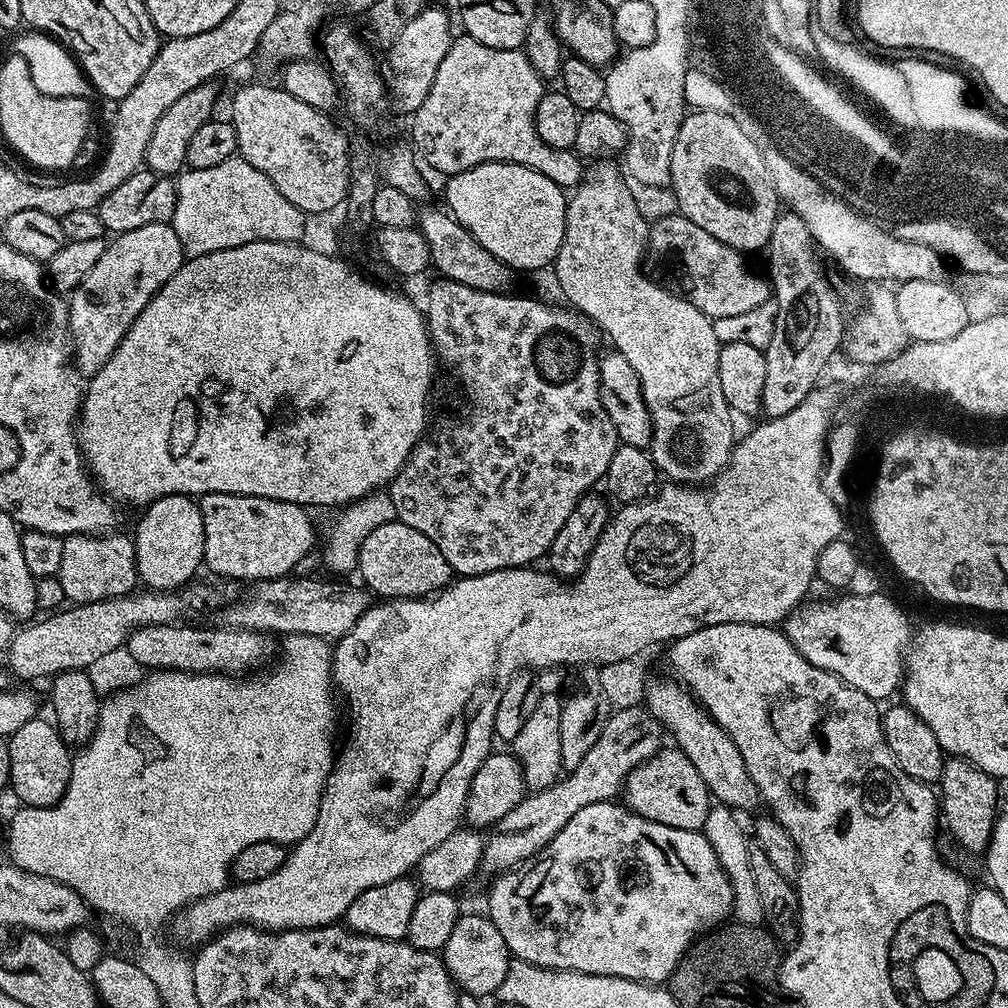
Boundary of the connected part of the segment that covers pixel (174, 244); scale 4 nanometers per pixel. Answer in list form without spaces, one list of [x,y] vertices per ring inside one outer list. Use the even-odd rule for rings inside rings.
[[[171,223],[138,226],[138,230],[130,230],[113,235],[105,243],[102,258],[94,262],[90,274],[82,278],[82,282],[67,297],[68,330],[71,343],[74,345],[74,364],[81,373],[91,374],[98,371],[105,362],[118,350],[122,338],[130,330],[130,326],[146,310],[150,298],[184,265],[186,257],[182,242],[178,242],[178,234]]]

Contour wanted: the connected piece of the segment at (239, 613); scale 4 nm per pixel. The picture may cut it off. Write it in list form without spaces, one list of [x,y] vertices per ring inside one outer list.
[[[298,577],[257,581],[246,598],[229,605],[225,623],[229,627],[265,634],[280,632],[284,636],[319,636],[321,639],[337,640],[353,629],[358,618],[362,618],[370,606],[369,593],[363,587]]]

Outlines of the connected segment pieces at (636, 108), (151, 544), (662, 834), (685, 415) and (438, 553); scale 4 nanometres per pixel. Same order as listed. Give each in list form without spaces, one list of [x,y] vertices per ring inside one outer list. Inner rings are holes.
[[[665,22],[654,34],[654,42],[650,42],[650,46],[625,51],[603,73],[606,90],[602,100],[607,111],[611,112],[614,118],[618,118],[618,122],[622,122],[624,130],[632,128],[630,134],[634,134],[634,146],[630,146],[632,147],[630,166],[622,166],[623,171],[633,181],[636,179],[644,188],[667,189],[672,183],[670,158],[674,154],[674,138],[678,138],[678,130],[682,126],[686,115],[685,98],[683,92],[680,91],[680,76],[686,78],[689,67],[690,65],[684,59],[683,26],[679,22]]]
[[[170,494],[154,501],[143,509],[144,517],[136,524],[134,543],[136,546],[136,575],[145,589],[158,592],[179,590],[193,579],[196,571],[201,571],[204,562],[204,527],[200,505],[191,496]]]
[[[600,800],[594,806],[582,806],[558,834],[537,856],[512,869],[510,872],[497,875],[492,884],[492,893],[488,896],[488,919],[498,926],[498,934],[506,942],[509,953],[516,960],[524,960],[527,964],[537,964],[539,968],[554,968],[558,972],[585,972],[595,976],[617,976],[627,980],[639,980],[641,984],[653,986],[663,985],[671,981],[672,971],[680,965],[680,959],[692,947],[694,941],[705,930],[715,930],[733,915],[734,897],[732,883],[724,868],[718,862],[714,850],[703,831],[687,832],[681,828],[662,826],[662,822],[654,822],[642,818],[638,813],[620,802]]]
[[[600,158],[583,169],[582,179],[576,185],[574,191],[567,197],[568,209],[566,210],[566,230],[562,238],[562,246],[558,250],[554,261],[554,269],[556,268],[556,280],[560,283],[560,292],[565,296],[567,303],[571,305],[575,311],[581,316],[587,316],[601,333],[604,332],[612,339],[611,347],[617,352],[621,352],[626,358],[626,362],[630,362],[630,366],[634,370],[634,374],[640,383],[642,390],[642,398],[646,402],[646,406],[650,410],[650,418],[652,419],[652,442],[650,445],[650,455],[657,469],[661,473],[668,475],[669,481],[683,484],[685,486],[704,486],[715,480],[718,473],[728,464],[728,459],[732,456],[734,447],[734,436],[732,440],[732,419],[734,413],[728,407],[726,398],[722,394],[722,382],[718,382],[718,354],[720,353],[721,344],[718,338],[714,338],[713,319],[706,314],[702,314],[702,310],[698,310],[694,306],[690,306],[690,302],[686,302],[681,296],[675,296],[664,287],[663,283],[651,280],[648,276],[640,273],[640,255],[645,255],[646,245],[648,242],[649,221],[640,217],[640,208],[636,205],[636,200],[632,197],[632,192],[628,189],[629,181],[626,179],[625,173],[619,167],[612,165],[613,161],[608,158]]]
[[[398,519],[387,520],[382,526],[370,530],[370,534],[366,534],[360,547],[356,568],[358,573],[360,572],[361,578],[364,579],[362,581],[363,587],[369,593],[375,594],[377,592],[380,595],[377,597],[380,598],[398,600],[428,598],[439,592],[441,588],[448,587],[454,580],[452,568],[446,562],[446,558],[442,558],[442,550],[438,550],[438,546],[434,546],[434,542],[430,538],[426,538],[426,534],[414,530],[414,526],[406,526]]]

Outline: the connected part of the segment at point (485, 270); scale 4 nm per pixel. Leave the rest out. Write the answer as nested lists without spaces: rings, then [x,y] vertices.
[[[443,207],[423,208],[418,212],[418,229],[429,247],[431,267],[437,268],[443,279],[462,282],[462,286],[474,286],[474,290],[487,292],[507,293],[511,289],[508,287],[512,284],[513,269],[494,258],[494,254],[478,243]]]

